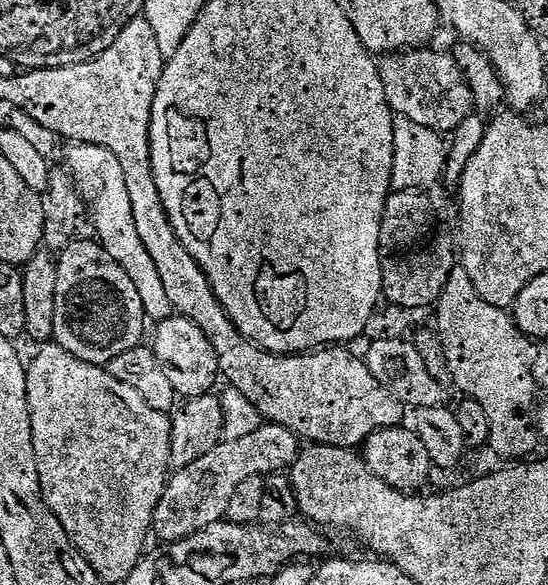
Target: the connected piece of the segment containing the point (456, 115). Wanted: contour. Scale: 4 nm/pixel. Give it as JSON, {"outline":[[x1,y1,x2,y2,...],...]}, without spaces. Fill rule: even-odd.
{"outline":[[394,50,377,61,384,94,393,108,410,113,414,119,421,120,430,129,454,128,469,114,470,107,475,107,475,98,451,55,422,51],[448,98,456,98,456,102,448,102]]}

